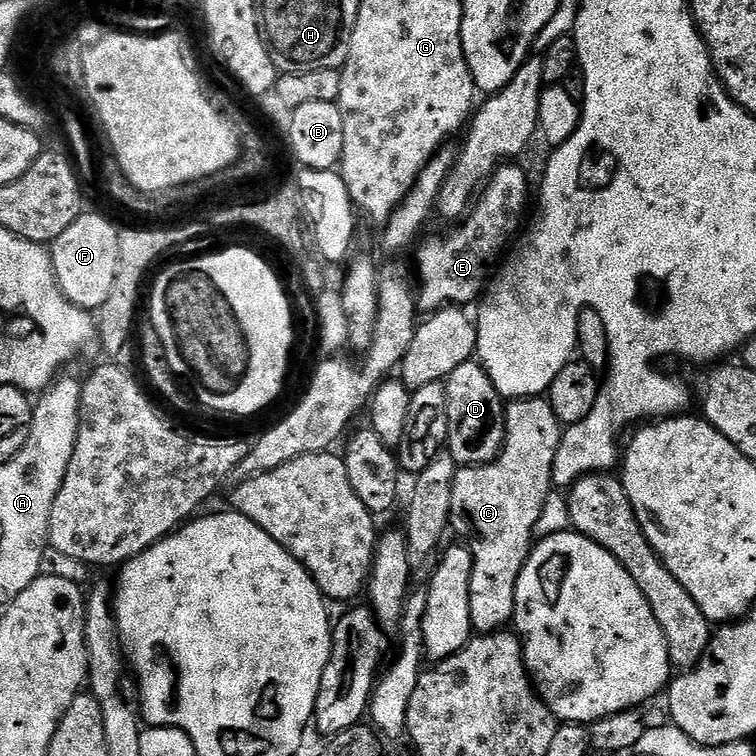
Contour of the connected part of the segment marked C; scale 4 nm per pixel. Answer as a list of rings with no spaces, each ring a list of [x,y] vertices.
[[[525,396],[511,401],[504,409],[504,445],[502,450],[496,455],[495,460],[489,464],[474,464],[471,466],[460,466],[456,469],[454,478],[454,494],[450,498],[452,507],[452,519],[450,521],[451,531],[457,532],[459,539],[472,551],[472,573],[470,574],[470,622],[477,633],[498,632],[507,629],[513,623],[516,615],[516,583],[518,574],[522,574],[522,566],[526,566],[528,556],[534,547],[534,537],[536,536],[536,523],[538,517],[544,512],[546,498],[553,495],[554,485],[552,483],[552,471],[554,470],[554,454],[558,454],[558,446],[562,435],[562,425],[560,419],[554,414],[554,410],[549,406],[547,399],[539,396]]]

